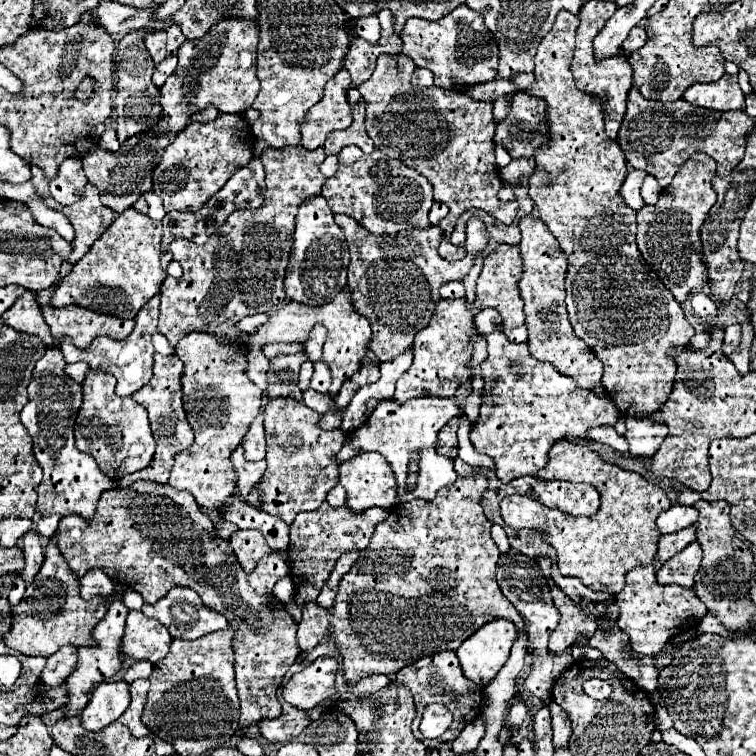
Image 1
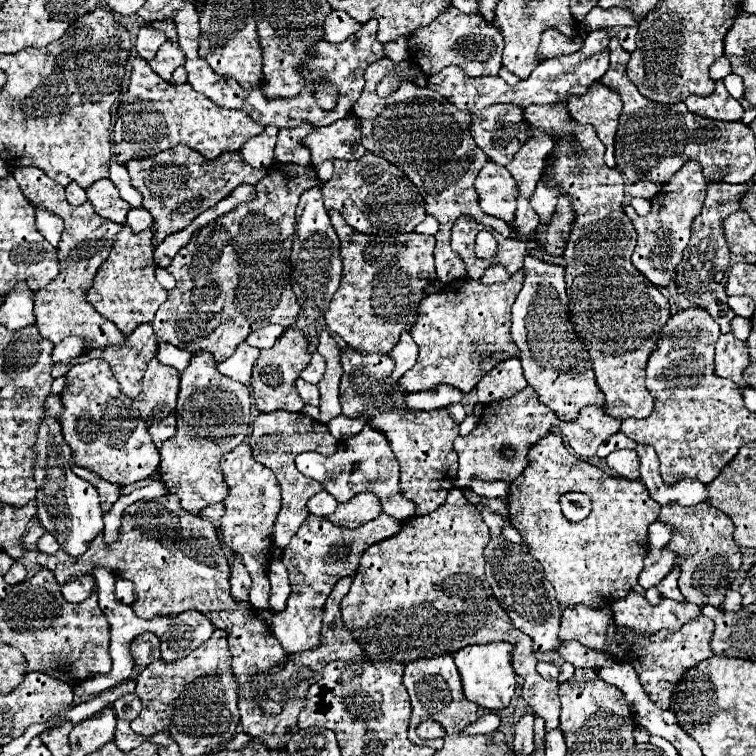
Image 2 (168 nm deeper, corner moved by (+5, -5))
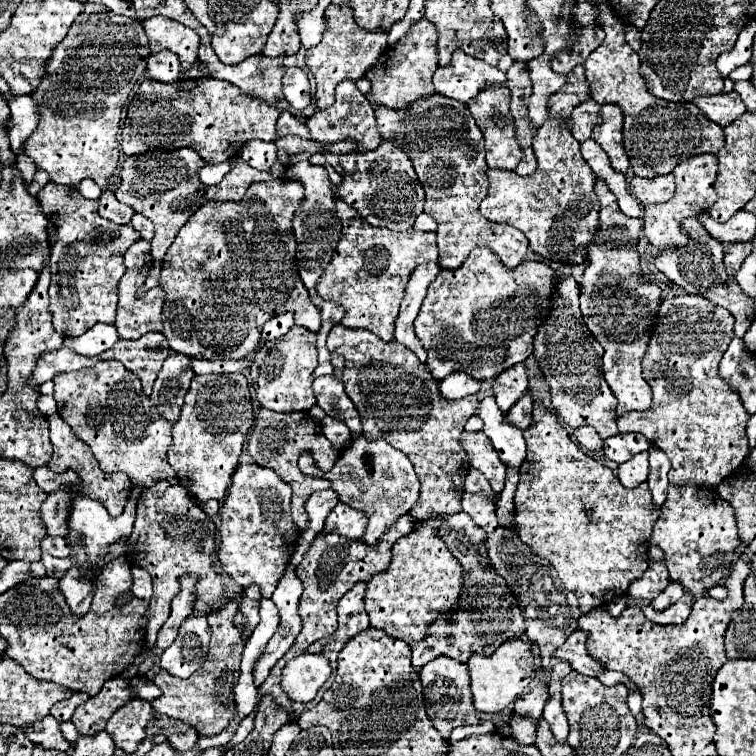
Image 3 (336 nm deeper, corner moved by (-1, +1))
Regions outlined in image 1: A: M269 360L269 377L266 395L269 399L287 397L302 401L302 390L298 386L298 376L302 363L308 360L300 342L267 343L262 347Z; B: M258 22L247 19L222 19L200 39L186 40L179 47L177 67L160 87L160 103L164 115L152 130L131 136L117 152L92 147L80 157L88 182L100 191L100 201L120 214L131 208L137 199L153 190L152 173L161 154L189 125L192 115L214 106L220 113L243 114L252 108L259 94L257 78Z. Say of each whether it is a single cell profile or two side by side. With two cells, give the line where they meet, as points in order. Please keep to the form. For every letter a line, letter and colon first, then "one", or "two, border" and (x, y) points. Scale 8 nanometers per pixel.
A: two, border (302, 351), (291, 354), (278, 354), (270, 359)
B: one

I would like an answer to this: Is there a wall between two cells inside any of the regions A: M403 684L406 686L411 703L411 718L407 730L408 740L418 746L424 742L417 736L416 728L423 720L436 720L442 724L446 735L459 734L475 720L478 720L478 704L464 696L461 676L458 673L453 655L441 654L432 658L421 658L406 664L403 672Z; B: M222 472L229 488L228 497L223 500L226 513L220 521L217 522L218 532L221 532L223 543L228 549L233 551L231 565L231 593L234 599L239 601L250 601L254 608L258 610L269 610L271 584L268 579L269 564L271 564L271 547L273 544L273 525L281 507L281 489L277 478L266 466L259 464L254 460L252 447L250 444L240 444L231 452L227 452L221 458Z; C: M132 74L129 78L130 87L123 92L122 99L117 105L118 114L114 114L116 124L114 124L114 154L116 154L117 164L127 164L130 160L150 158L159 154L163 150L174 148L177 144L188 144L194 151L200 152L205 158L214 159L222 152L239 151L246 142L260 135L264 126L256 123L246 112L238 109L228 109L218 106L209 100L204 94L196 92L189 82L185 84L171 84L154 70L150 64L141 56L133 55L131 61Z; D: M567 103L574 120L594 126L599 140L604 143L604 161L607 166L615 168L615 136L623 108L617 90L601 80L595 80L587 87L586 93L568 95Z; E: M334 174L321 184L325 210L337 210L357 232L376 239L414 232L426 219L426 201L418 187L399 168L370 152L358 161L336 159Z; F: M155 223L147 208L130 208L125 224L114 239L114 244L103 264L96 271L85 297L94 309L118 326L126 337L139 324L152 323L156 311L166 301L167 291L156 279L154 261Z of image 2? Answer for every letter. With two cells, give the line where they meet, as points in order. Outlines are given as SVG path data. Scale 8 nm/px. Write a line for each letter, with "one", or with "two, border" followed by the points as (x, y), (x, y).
A: one
B: two, border (234, 553), (241, 558), (246, 572), (251, 579), (251, 591), (248, 594), (249, 600)
C: one
D: one
E: one
F: two, border (153, 222), (137, 232), (125, 224)

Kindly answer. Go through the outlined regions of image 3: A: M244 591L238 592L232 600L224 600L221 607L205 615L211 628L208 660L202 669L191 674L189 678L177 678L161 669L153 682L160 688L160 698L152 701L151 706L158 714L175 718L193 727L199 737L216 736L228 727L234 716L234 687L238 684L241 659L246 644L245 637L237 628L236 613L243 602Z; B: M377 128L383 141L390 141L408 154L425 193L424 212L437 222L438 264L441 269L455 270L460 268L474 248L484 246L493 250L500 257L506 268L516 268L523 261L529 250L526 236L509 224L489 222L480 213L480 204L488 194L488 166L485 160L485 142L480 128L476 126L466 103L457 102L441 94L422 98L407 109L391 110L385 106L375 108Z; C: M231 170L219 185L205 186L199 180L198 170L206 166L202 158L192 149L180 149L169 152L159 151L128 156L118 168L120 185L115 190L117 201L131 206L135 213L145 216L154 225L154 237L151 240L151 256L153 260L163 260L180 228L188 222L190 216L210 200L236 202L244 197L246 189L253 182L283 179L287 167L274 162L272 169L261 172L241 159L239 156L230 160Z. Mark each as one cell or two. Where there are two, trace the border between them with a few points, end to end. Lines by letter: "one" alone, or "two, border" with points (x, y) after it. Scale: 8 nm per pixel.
A: one
B: one
C: one

